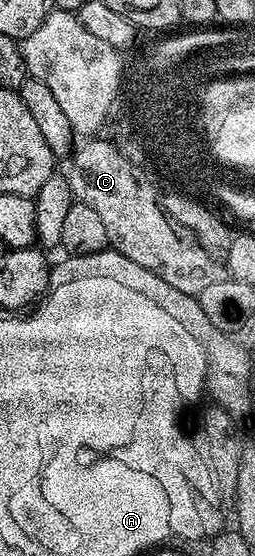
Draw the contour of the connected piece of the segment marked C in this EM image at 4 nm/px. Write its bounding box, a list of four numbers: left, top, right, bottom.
[69,139,225,295]

